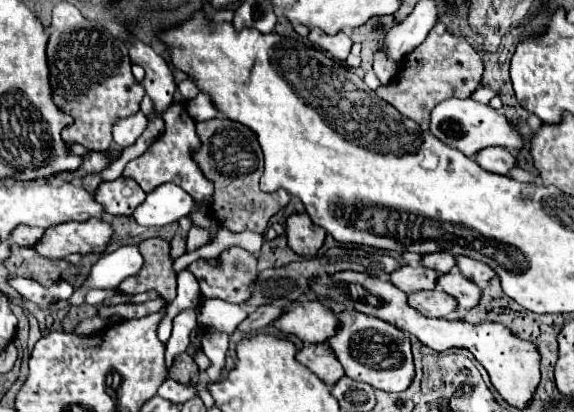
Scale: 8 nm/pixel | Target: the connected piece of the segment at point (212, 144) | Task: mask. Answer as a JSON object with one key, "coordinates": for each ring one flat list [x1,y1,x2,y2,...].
{"coordinates":[[214,117,208,121,196,123,202,149,194,153,194,161,198,161,202,173,214,183,214,201,212,201,212,215,230,231,254,231,264,233,268,227,268,221,272,215,282,211,290,195,284,189,278,189,274,193,264,193,260,189,260,177,264,171,264,155,258,143,258,137,252,129,238,121,228,121,226,117]]}

